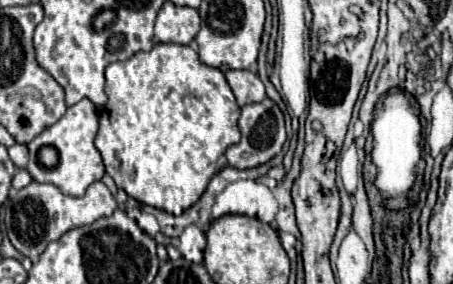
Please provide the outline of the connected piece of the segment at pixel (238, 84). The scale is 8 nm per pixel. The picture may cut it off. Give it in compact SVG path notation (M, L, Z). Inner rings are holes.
M228 71L226 81L240 107L266 99L266 89L260 77L252 71Z

